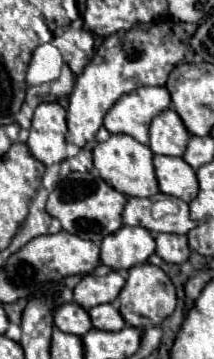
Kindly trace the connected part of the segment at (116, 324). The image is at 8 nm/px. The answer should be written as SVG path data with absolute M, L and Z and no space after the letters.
M100 304L88 310L92 326L98 330L108 330L108 332L116 332L126 328L126 322L122 318L122 314L118 312L118 308L114 304Z

